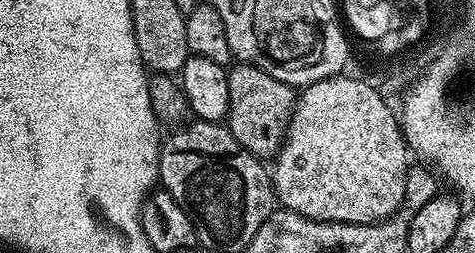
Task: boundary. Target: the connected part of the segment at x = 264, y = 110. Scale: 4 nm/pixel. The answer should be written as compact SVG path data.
M239 63L228 72L229 111L225 118L227 129L245 151L260 159L271 159L279 152L287 134L287 124L295 107L296 90L283 81L273 79L256 65Z

